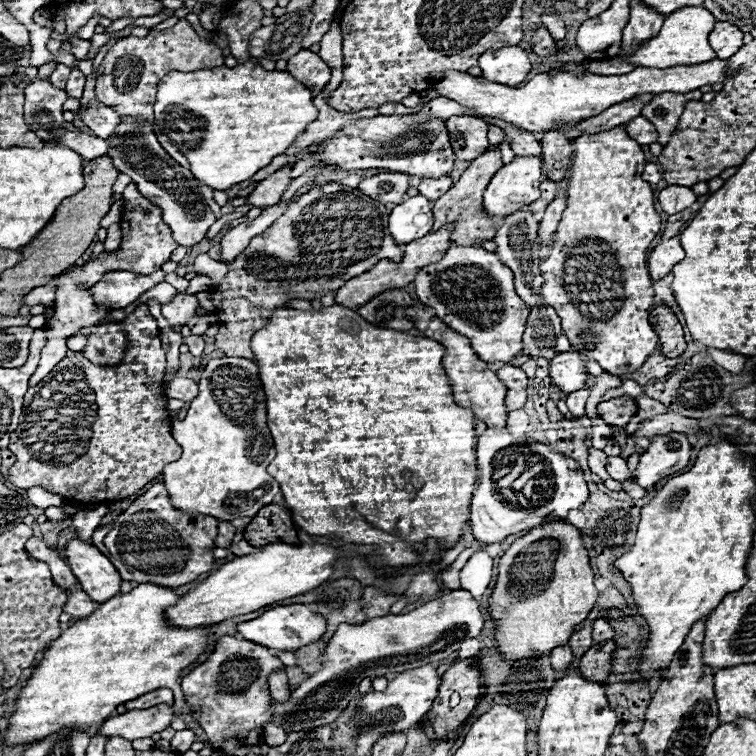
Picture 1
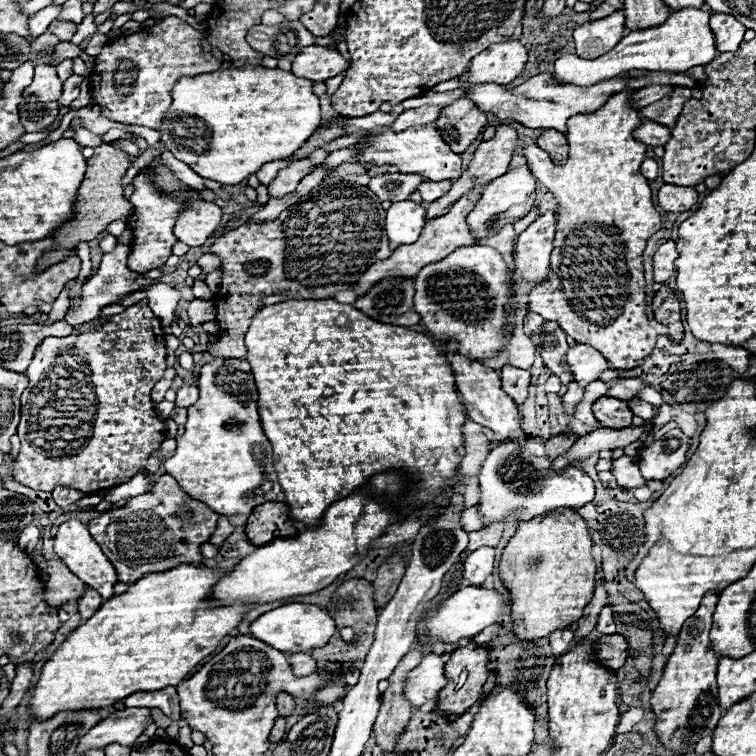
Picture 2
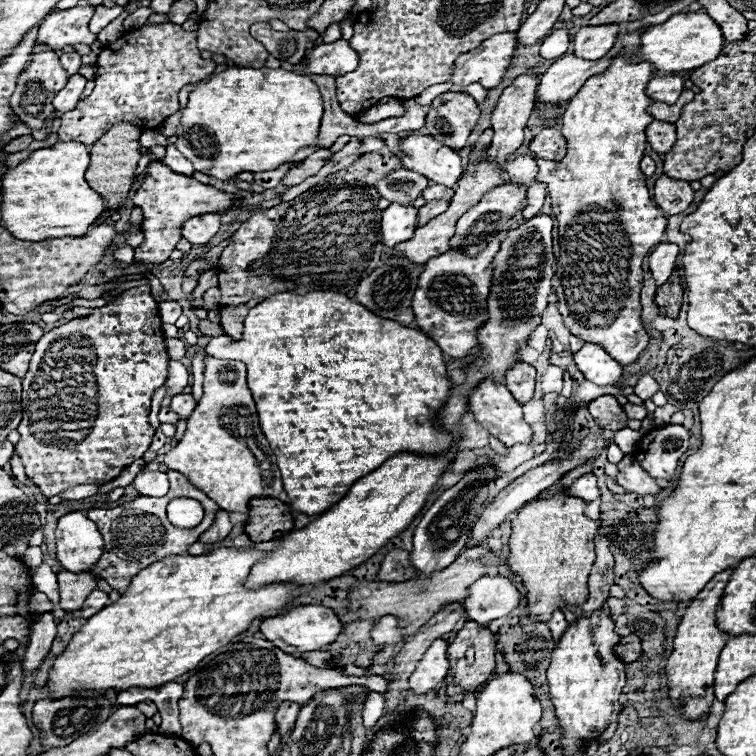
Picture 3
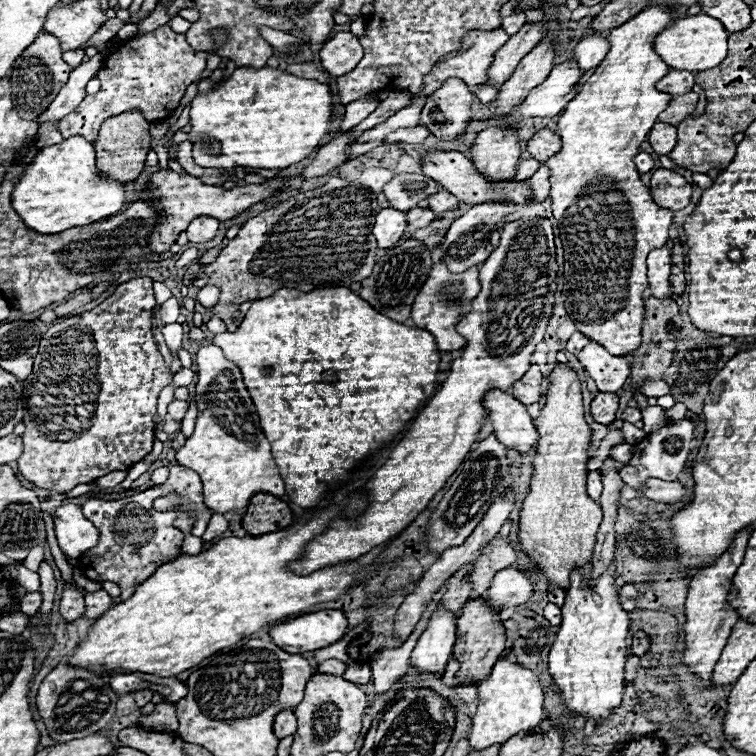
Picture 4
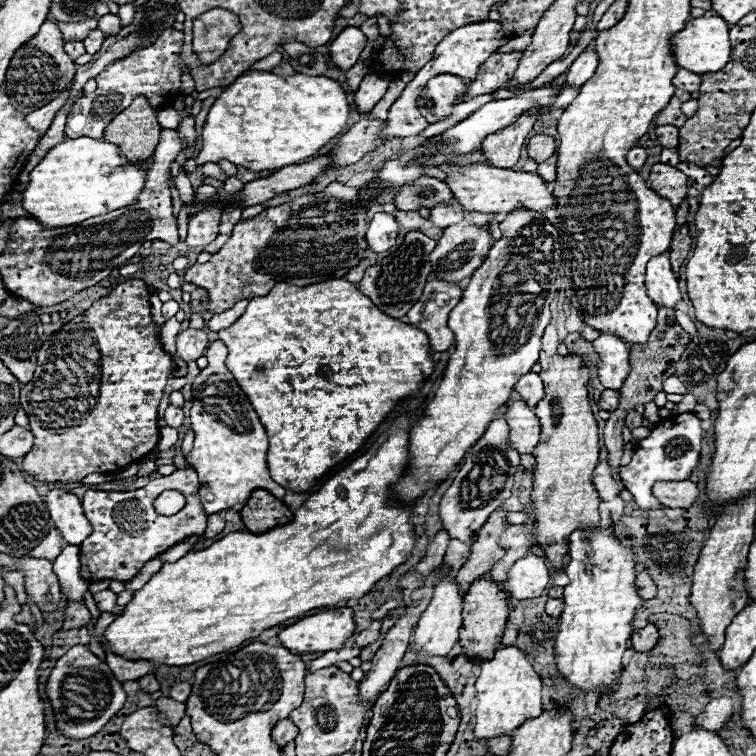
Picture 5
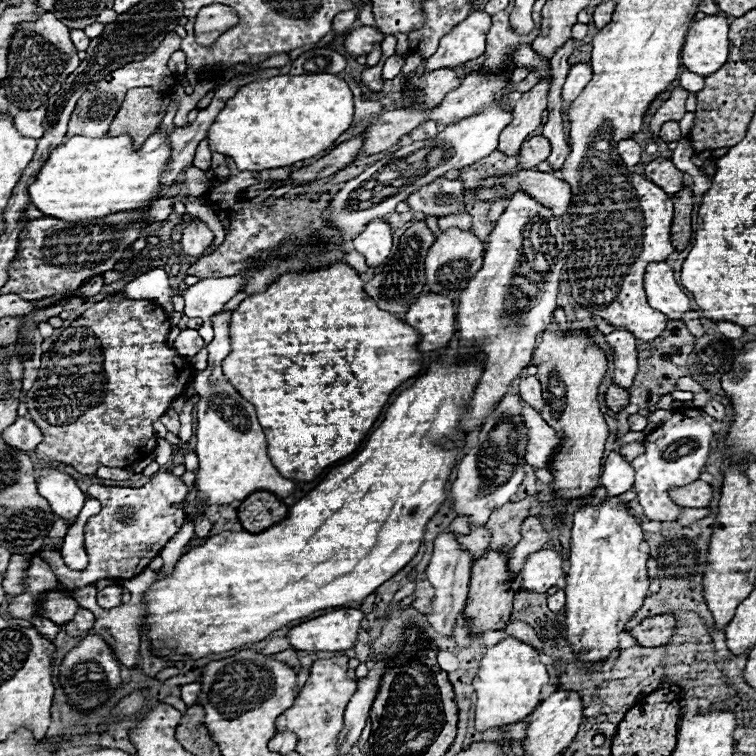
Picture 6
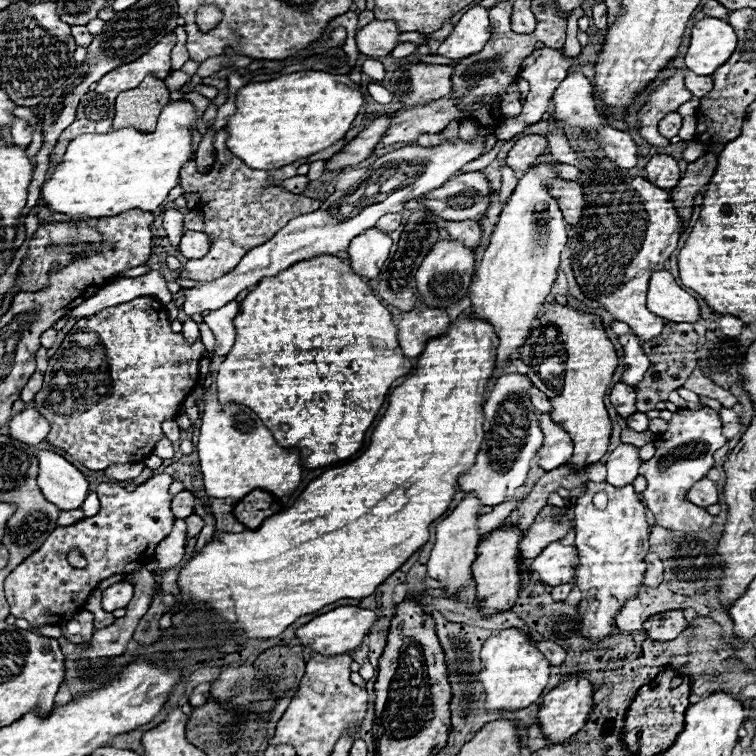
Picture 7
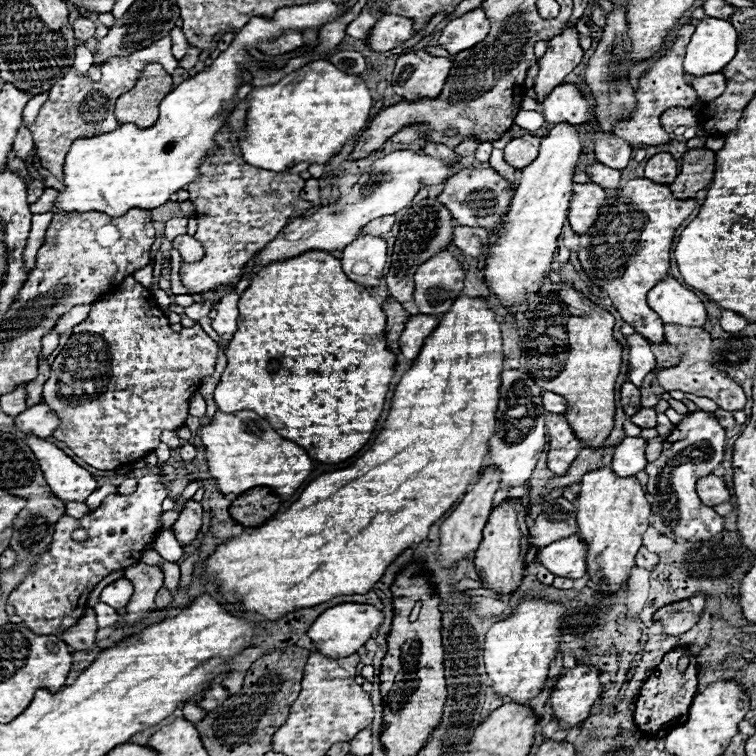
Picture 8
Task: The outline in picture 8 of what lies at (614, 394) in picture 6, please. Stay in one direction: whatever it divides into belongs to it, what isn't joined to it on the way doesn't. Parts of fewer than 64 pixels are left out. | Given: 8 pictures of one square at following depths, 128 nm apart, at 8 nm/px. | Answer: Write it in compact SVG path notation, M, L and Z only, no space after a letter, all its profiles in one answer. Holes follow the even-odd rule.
M624 382L620 388L620 402L622 408L628 416L632 416L632 412L638 412L642 408L640 404L640 390L632 384L632 382Z

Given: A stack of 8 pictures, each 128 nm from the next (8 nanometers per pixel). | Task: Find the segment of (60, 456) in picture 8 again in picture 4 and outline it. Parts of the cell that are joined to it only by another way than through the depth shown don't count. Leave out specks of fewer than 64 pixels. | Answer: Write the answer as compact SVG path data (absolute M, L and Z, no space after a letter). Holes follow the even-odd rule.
M62 504L54 514L54 528L58 544L66 554L66 560L76 562L88 548L96 546L98 528L84 518L82 508L76 504Z

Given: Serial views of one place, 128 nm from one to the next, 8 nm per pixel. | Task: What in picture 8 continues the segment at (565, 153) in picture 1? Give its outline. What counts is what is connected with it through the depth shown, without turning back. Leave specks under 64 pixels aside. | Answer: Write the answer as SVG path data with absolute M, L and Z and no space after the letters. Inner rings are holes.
M520 136L520 138L514 138L506 144L504 148L504 160L514 166L514 168L524 168L526 164L530 164L536 156L538 156L538 146L540 146L540 140L538 136Z

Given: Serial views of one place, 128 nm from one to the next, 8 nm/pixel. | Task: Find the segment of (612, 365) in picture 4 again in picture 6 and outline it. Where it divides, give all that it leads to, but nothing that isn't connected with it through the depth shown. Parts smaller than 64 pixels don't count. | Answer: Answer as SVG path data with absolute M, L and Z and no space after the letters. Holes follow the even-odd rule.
M614 330L606 336L606 342L614 350L614 384L630 388L638 370L636 338L626 330Z

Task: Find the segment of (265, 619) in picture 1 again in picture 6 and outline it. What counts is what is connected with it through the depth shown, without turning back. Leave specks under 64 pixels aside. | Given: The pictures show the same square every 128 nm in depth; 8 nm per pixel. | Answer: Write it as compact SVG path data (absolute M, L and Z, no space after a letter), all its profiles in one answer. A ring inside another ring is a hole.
M354 608L334 610L320 618L294 626L288 632L288 640L296 650L342 652L356 644L362 620L364 620L362 610Z

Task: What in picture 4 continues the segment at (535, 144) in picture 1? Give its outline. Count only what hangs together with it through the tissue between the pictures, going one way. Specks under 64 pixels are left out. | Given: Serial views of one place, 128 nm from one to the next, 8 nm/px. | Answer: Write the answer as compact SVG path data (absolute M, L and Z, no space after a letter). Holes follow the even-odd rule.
M652 4L638 12L632 20L610 30L610 34L606 36L606 40L610 42L610 52L582 86L582 90L574 96L574 100L568 102L568 108L564 108L564 112L560 114L558 134L562 140L562 149L546 162L550 168L550 198L554 218L556 224L560 224L558 252L562 252L560 276L564 278L562 300L566 312L572 316L582 334L598 344L604 344L604 348L608 348L608 352L612 352L614 356L632 354L642 342L640 332L646 314L642 294L648 288L646 256L650 250L662 248L670 240L672 210L660 208L652 200L650 190L640 180L632 156L636 156L642 140L656 124L658 114L672 100L670 94L656 90L656 80L664 78L670 66L654 52L654 40L664 28L672 26L674 22L676 18L672 8ZM628 180L630 184L620 184ZM598 184L604 184L604 192L596 192Z

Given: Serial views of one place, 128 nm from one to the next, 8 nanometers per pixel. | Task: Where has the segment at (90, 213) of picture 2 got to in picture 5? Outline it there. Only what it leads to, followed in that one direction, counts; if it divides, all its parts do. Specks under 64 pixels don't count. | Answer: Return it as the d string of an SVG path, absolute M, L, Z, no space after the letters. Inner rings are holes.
M136 96L132 104L108 124L104 140L120 144L128 160L146 160L158 144L160 128L158 110L150 106L146 96Z

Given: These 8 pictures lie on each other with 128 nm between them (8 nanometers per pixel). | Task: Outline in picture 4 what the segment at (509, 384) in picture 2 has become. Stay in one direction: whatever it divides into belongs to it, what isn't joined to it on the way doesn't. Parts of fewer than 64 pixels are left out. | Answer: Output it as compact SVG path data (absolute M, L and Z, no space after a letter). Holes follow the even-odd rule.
M536 364L530 366L530 370L512 386L512 394L522 402L522 404L536 404L542 396L542 374Z

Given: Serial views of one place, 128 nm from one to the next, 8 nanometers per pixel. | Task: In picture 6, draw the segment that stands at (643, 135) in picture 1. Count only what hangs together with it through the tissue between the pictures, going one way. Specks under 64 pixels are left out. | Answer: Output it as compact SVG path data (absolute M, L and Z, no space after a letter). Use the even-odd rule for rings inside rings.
M678 122L664 124L662 130L660 130L660 138L664 142L676 142L676 140L680 140L680 124Z

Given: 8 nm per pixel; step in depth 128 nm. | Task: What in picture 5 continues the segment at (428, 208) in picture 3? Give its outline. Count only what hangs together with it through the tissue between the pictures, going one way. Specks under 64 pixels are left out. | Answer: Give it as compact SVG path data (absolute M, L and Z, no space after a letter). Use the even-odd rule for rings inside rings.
M398 210L398 212L396 212L396 222L398 222L402 228L418 230L426 220L424 220L418 212L402 212L402 210Z

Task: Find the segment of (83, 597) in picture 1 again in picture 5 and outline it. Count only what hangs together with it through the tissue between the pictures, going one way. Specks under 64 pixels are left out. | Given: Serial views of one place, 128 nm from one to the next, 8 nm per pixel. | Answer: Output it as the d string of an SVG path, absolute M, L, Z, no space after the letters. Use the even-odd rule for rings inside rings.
M102 590L94 594L94 602L100 612L112 612L116 608L116 594L112 590Z

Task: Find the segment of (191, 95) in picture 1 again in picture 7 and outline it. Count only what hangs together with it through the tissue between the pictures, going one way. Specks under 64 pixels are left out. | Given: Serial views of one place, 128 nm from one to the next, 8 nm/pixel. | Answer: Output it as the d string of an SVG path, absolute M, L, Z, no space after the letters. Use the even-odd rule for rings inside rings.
M302 70L238 90L236 114L228 118L228 148L252 170L278 170L322 152L344 138L364 104L360 86L346 74Z

